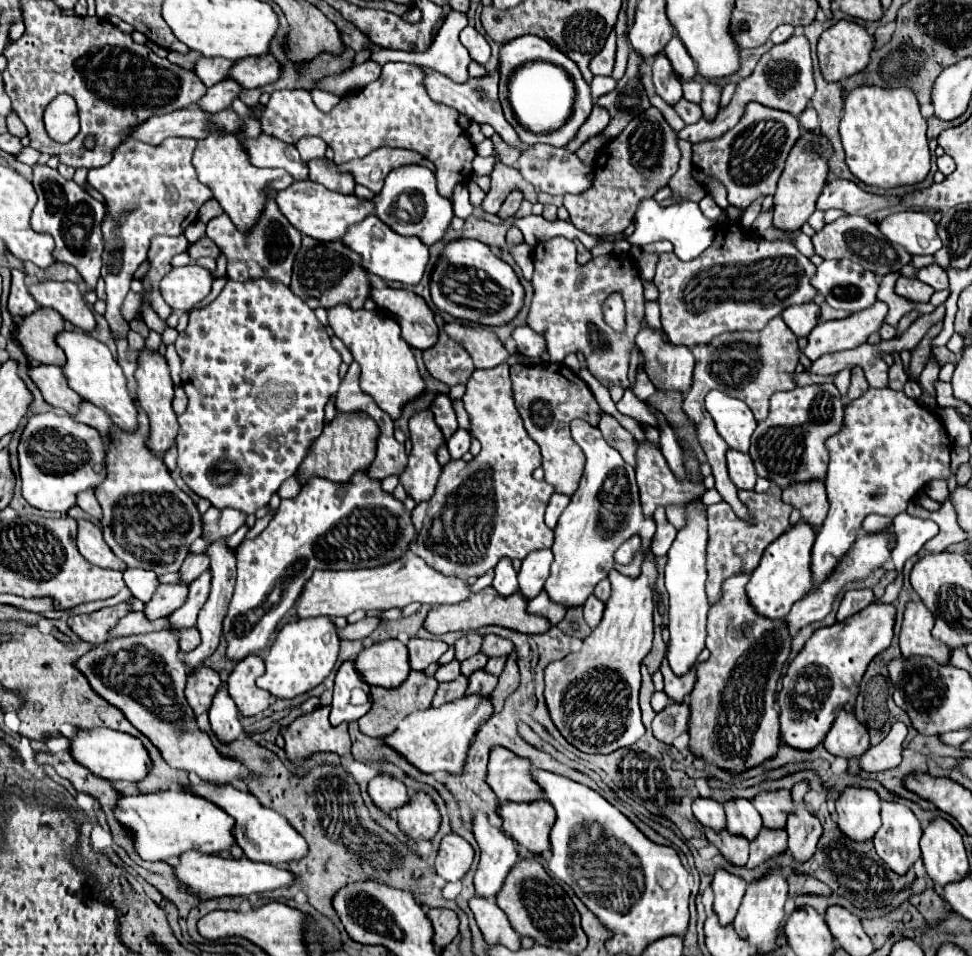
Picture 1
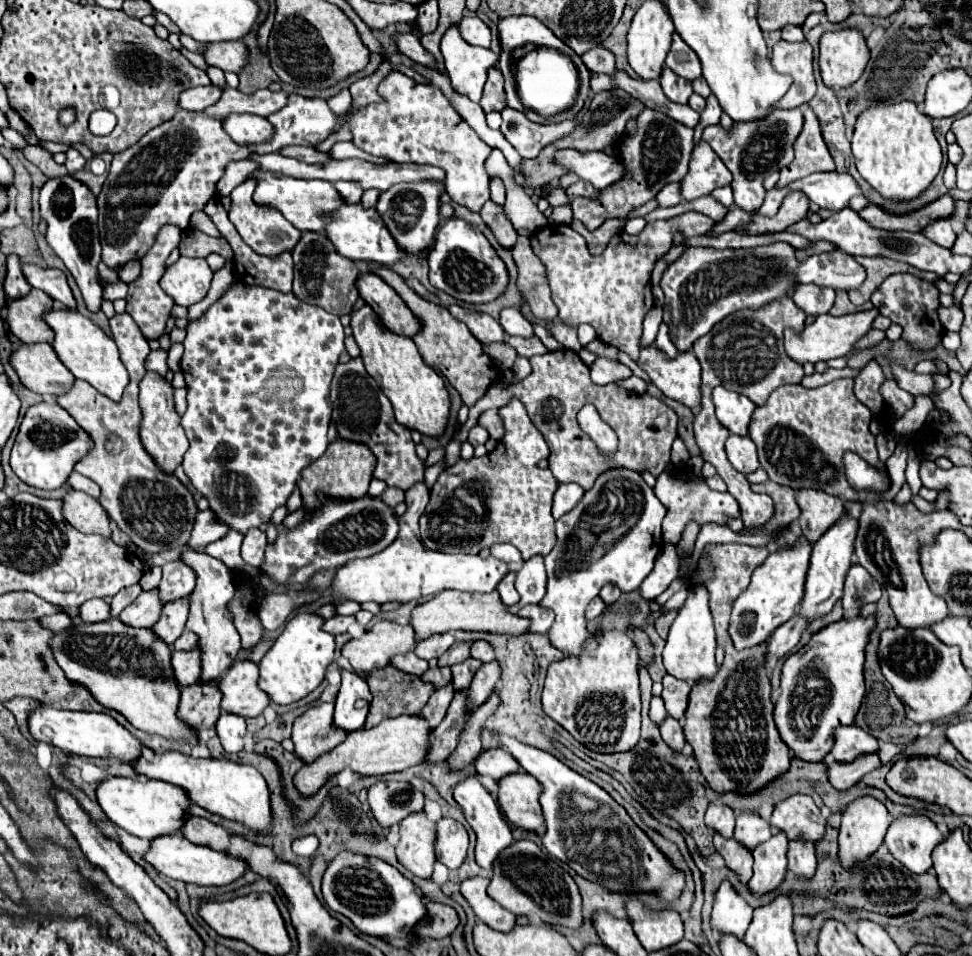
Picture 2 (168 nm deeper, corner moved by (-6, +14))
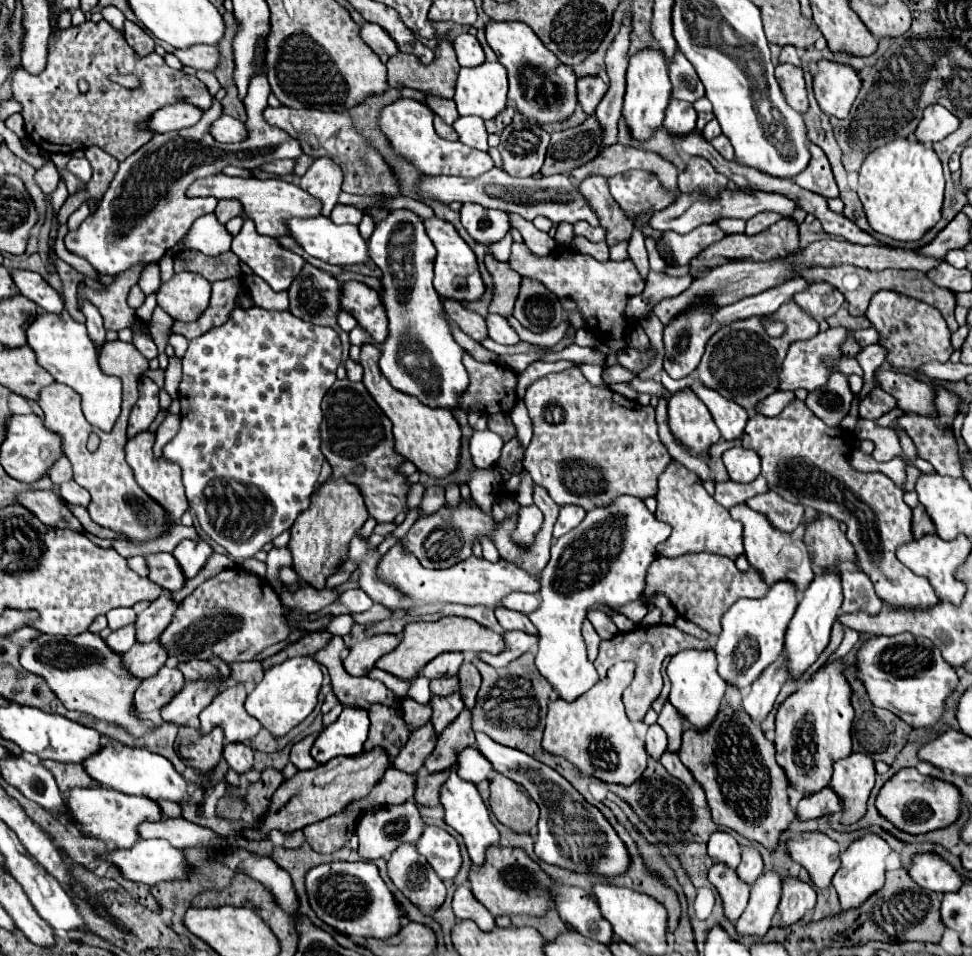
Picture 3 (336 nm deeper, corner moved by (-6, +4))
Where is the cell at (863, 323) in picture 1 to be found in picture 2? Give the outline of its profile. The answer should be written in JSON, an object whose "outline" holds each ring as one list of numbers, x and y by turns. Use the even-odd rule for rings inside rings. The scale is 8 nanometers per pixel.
{"outline":[[873,307,869,311,859,311,859,313,851,313,851,315,841,315,841,317,833,317,833,315,819,315,815,317,815,321,811,325,807,325,803,329,801,335,795,335,791,329,785,331,785,351,791,359,795,359,797,363,817,363,817,361,827,361,833,357,847,357,849,351,855,347,855,343,871,329,873,319,879,315,879,311]]}

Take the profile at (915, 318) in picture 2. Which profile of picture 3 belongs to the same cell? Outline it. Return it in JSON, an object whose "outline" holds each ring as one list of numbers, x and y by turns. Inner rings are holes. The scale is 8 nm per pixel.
{"outline":[[879,291,873,295,869,303,867,319,881,335,877,343,887,349,887,363,897,369,915,371,929,361,945,363,955,351,951,345,951,331,943,315,935,307,929,307,927,303,919,303,917,299,911,299,893,291]]}

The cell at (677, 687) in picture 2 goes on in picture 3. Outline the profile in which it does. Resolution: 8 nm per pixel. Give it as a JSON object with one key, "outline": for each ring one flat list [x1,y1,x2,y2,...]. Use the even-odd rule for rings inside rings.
{"outline":[[665,703,663,705,663,711,661,711,657,723,663,727,663,731,669,737,667,751,677,753,679,751,679,745,681,745,681,735,683,735,683,729,685,727,683,727,683,719,677,715,677,711,675,711,675,707,671,703]]}

